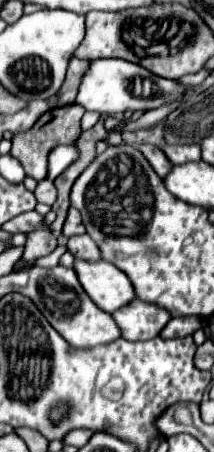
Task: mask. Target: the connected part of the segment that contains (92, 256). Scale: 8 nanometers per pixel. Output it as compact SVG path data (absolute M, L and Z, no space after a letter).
M88 234L68 238L66 248L68 248L68 252L70 252L74 258L88 260L88 262L96 262L96 260L100 260L100 252L98 252L96 244L92 242L92 238L90 238Z

